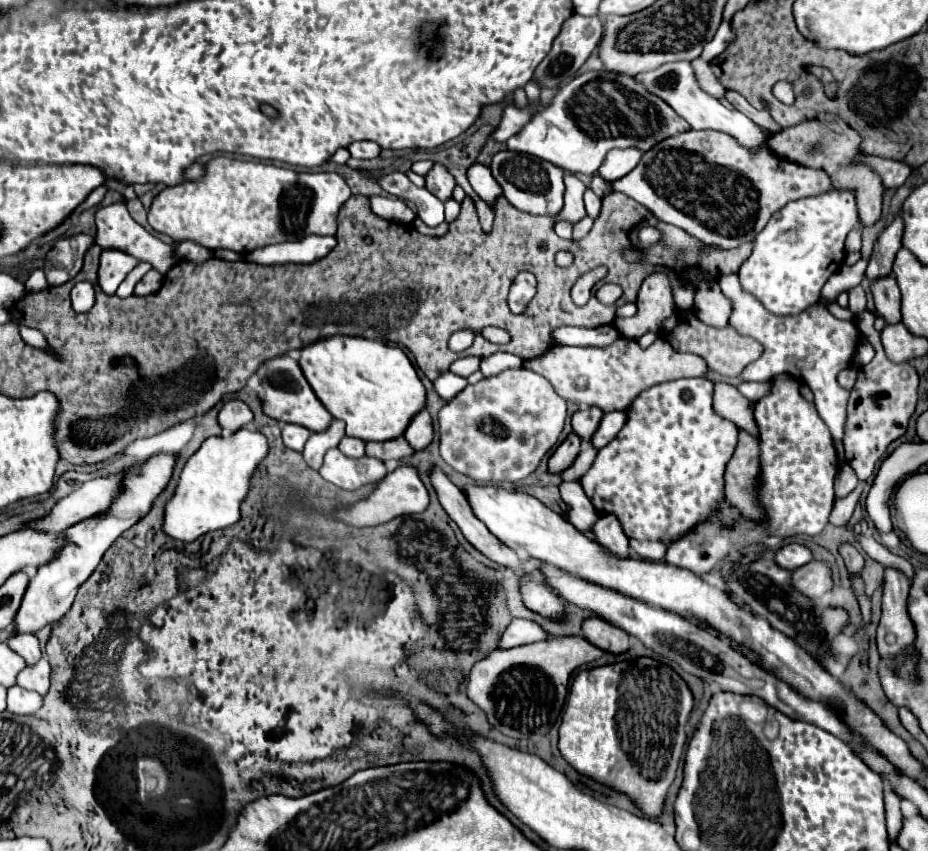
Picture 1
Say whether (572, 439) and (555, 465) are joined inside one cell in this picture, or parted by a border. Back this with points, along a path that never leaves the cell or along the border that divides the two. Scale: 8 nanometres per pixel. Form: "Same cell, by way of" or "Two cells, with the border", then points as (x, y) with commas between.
Same cell, by way of (576, 444), (570, 452)

